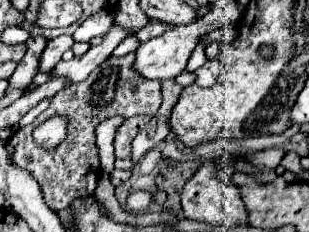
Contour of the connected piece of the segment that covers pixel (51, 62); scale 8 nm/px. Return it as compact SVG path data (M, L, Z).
M59 35L59 37L51 39L51 41L47 43L43 55L41 55L41 67L39 67L39 71L49 71L49 69L53 69L53 67L61 61L61 55L63 55L67 49L71 49L71 45L73 45L73 37L71 37L71 35Z

